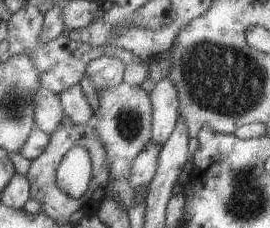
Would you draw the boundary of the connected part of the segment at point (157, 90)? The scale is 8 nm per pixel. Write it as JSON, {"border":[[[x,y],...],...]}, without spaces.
{"border":[[[169,77],[156,83],[150,92],[152,101],[152,139],[157,145],[162,145],[169,139],[180,119],[178,91]]]}

